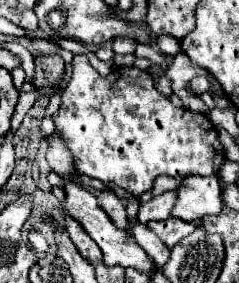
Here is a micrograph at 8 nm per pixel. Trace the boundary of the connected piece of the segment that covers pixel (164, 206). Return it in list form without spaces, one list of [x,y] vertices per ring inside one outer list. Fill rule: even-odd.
[[[167,190],[155,196],[153,200],[143,202],[139,206],[137,218],[141,220],[141,224],[147,224],[147,220],[167,220],[167,216],[171,216],[171,208],[175,206],[175,200],[177,200],[177,192]]]

